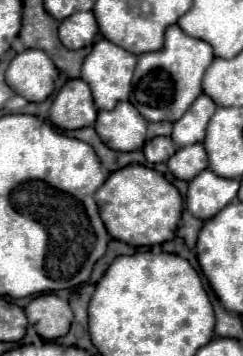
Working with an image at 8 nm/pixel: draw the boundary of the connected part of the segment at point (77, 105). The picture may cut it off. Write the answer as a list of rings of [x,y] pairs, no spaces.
[[[82,79],[68,81],[56,95],[50,107],[50,121],[60,129],[82,129],[94,125],[96,107],[92,103],[92,93],[88,83]]]

